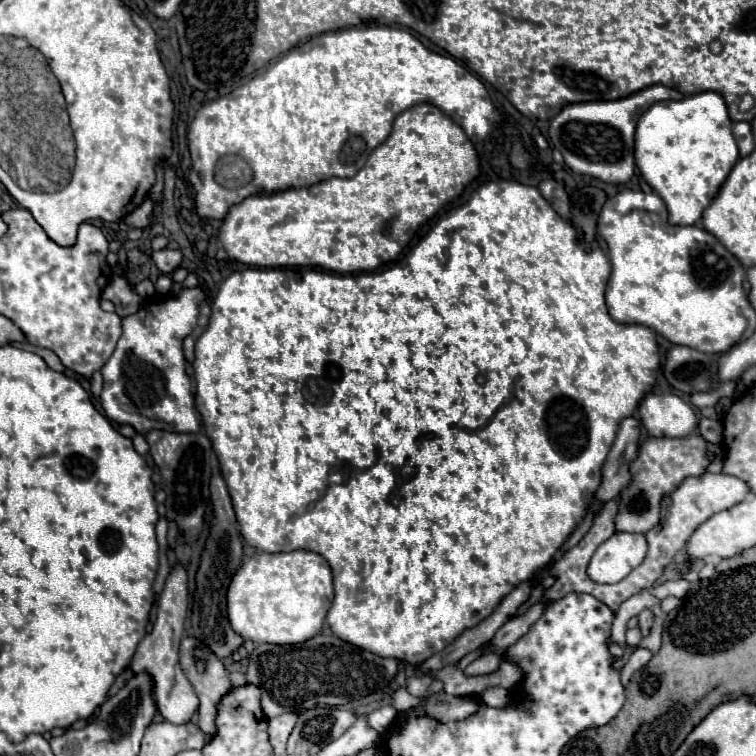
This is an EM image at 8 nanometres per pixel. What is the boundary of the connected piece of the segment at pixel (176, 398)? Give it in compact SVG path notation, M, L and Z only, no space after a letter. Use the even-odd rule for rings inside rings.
M183 289L179 295L165 297L161 303L147 301L135 315L123 319L123 333L117 347L101 367L101 407L111 421L133 425L139 433L155 427L175 431L201 429L183 357L183 339L197 327L197 301L201 299L205 299L201 289Z

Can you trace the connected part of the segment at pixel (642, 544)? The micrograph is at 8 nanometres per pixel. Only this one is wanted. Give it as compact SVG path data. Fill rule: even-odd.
M613 535L593 553L587 575L603 583L603 579L627 577L647 555L647 541L643 535Z

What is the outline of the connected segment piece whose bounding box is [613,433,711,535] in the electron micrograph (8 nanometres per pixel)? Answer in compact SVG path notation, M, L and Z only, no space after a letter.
M691 433L687 437L647 437L637 453L637 459L629 463L631 481L619 493L615 529L619 533L647 533L661 521L661 503L667 495L671 495L687 477L699 477L705 473L709 465L707 441L699 433Z

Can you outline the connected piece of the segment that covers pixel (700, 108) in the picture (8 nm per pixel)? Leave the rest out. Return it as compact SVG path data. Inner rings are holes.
M713 91L681 101L659 101L641 115L635 131L635 163L643 179L663 197L671 225L695 225L737 163L739 149L731 127L723 97Z

